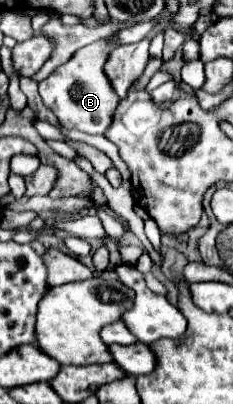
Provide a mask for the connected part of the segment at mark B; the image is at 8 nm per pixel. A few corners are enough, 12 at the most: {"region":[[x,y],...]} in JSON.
{"region":[[154,22],[98,40],[38,91],[66,130],[106,134],[120,98],[104,64]]}

